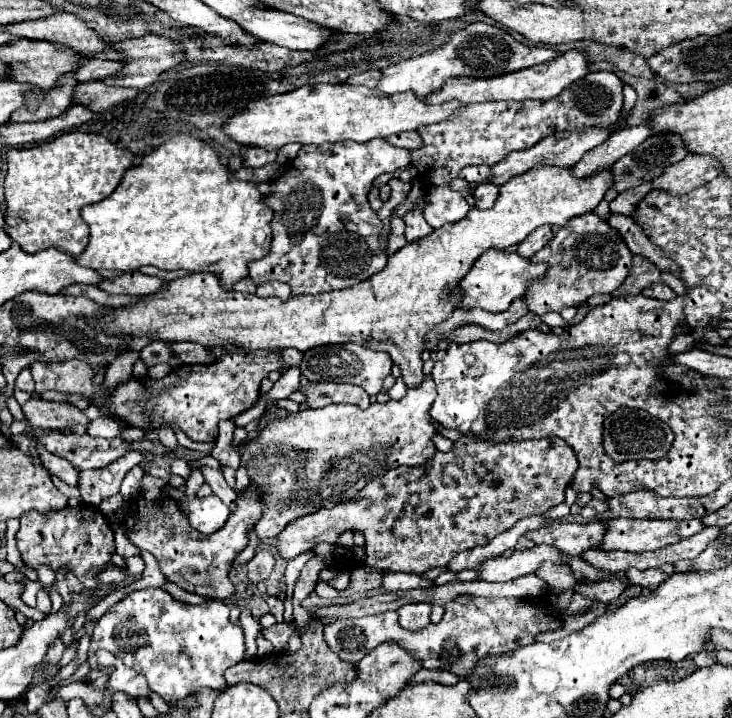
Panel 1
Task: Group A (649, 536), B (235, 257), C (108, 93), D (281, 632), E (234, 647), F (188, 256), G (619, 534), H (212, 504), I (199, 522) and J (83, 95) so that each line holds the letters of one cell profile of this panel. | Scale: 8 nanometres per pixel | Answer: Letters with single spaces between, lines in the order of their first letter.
A G
B F
C J
D
E
H I

